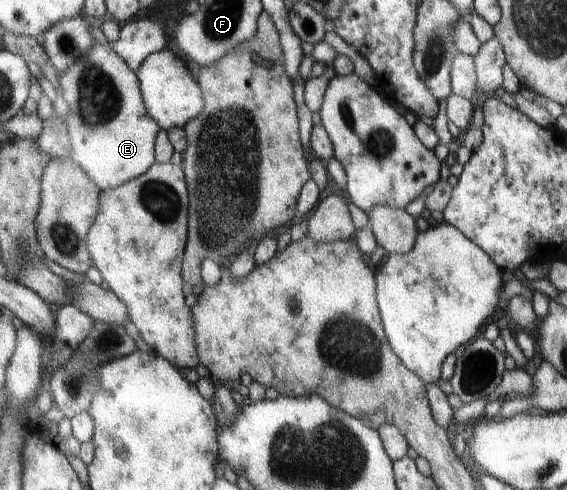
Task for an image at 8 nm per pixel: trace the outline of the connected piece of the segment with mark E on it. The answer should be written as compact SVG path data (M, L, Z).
M96 43L67 73L60 74L60 84L62 96L70 106L64 117L73 146L70 158L88 173L102 193L118 188L152 168L157 162L154 145L163 128L149 113L138 74L110 45Z

